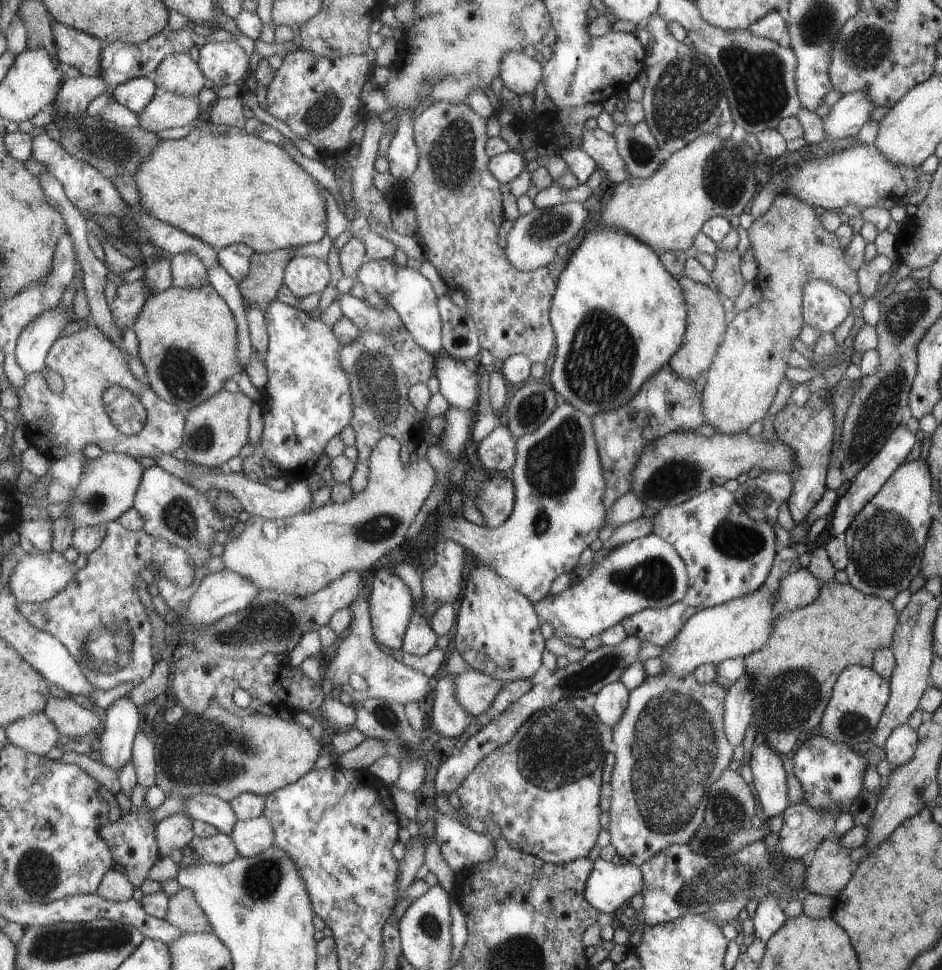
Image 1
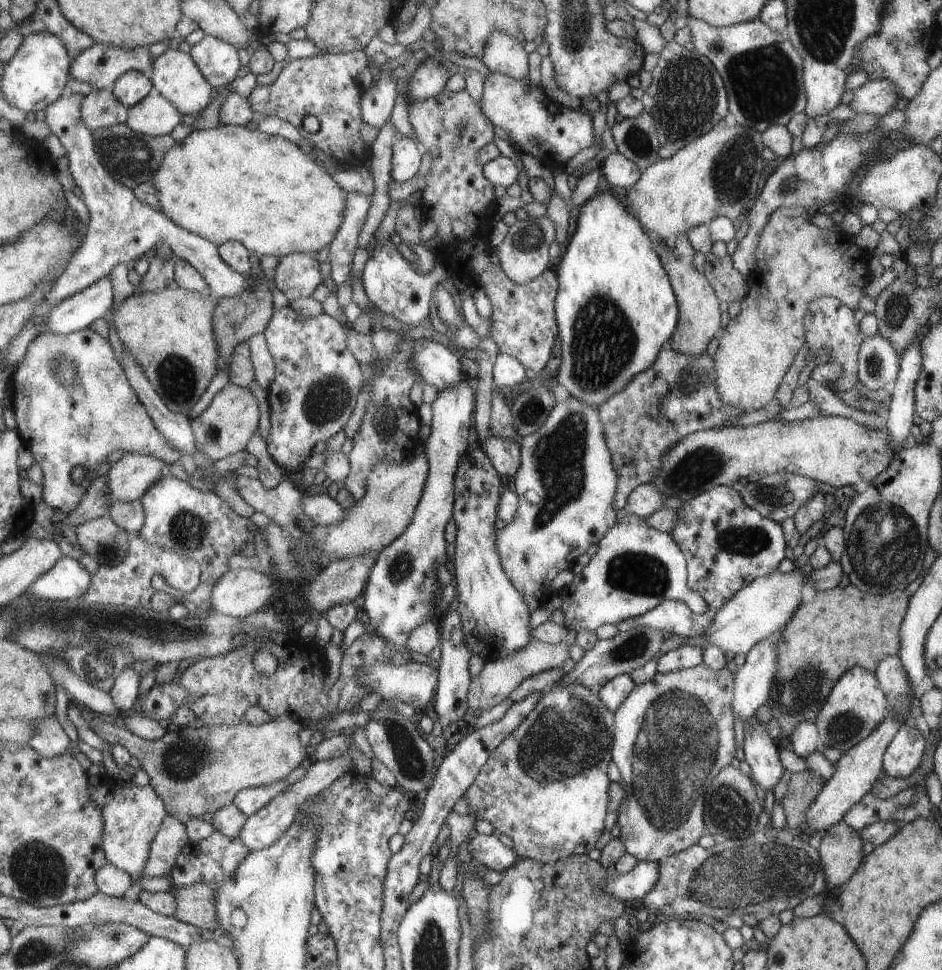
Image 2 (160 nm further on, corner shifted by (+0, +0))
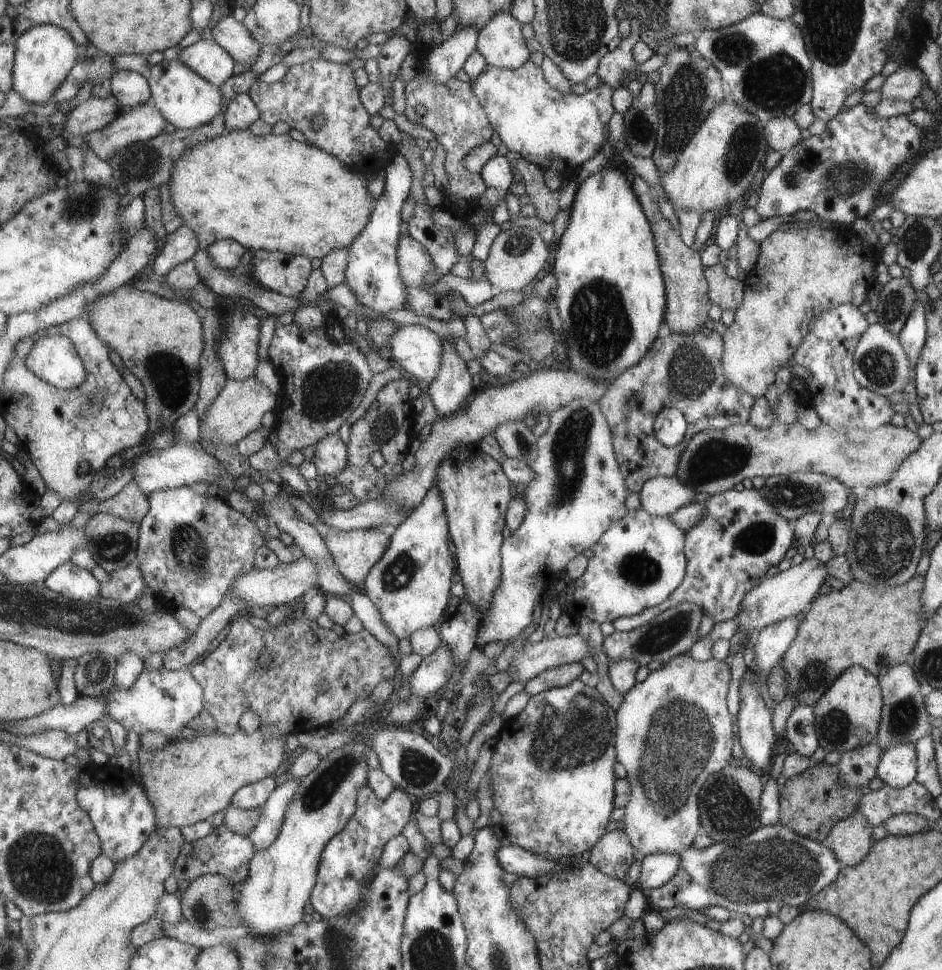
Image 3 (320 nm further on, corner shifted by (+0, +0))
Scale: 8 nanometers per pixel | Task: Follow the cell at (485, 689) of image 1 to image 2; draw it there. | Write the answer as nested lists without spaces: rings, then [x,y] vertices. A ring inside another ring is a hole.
[[[533,639],[523,648],[514,650],[514,653],[493,660],[486,660],[477,677],[472,678],[469,693],[474,694],[478,700],[479,710],[485,710],[498,705],[503,698],[521,684],[526,678],[541,671],[548,671],[563,664],[569,657],[567,644],[550,644]]]

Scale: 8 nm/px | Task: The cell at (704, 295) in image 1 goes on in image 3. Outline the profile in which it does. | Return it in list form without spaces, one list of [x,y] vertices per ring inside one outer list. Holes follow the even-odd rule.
[[[632,173],[633,190],[638,196],[653,232],[656,253],[660,259],[660,273],[663,275],[664,286],[667,288],[667,308],[664,312],[664,322],[673,333],[691,334],[698,331],[698,327],[707,318],[707,311],[711,305],[707,298],[707,283],[704,267],[700,262],[700,251],[686,246],[679,232],[673,230],[667,219],[661,215],[657,201],[652,195],[650,186],[640,176]]]

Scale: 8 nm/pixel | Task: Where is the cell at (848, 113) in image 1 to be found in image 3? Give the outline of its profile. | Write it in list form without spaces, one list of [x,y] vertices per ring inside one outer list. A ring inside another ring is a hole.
[[[899,67],[885,77],[878,90],[881,92],[881,99],[912,101],[925,84],[926,76],[919,67]]]

